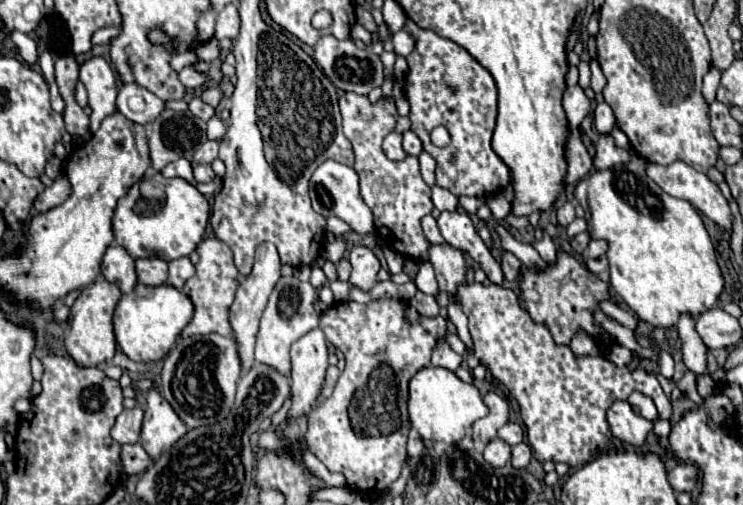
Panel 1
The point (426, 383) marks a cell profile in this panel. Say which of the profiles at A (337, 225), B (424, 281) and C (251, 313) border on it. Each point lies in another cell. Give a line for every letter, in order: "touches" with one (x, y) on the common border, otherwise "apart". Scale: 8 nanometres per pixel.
A: apart
B: apart
C: apart

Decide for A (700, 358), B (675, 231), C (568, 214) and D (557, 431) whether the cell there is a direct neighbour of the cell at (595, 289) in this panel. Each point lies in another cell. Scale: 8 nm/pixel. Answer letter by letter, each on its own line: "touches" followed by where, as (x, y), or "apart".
A: apart
B: touches (609, 286)
C: apart
D: touches (540, 324)

